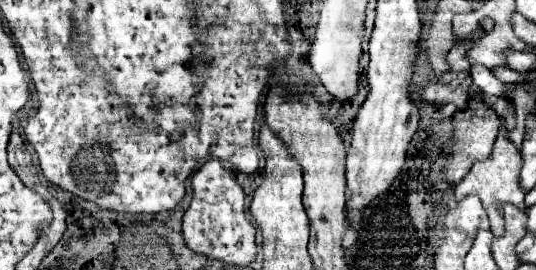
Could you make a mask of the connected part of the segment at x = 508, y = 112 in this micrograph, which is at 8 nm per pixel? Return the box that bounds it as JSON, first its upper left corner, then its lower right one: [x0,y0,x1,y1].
[485,97,515,131]

